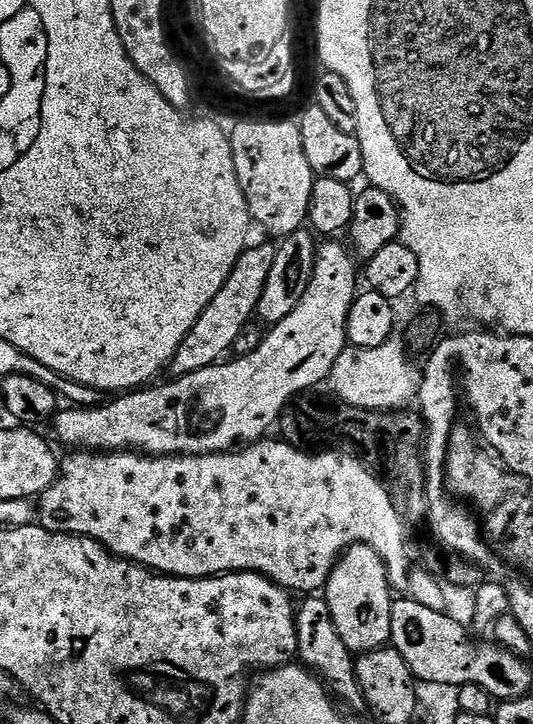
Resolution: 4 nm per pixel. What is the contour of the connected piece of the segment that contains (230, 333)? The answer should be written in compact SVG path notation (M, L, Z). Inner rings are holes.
M260 244L257 248L245 247L238 258L230 278L214 294L210 306L202 310L198 322L190 330L190 334L183 339L182 346L175 352L168 370L173 377L185 376L196 370L209 368L210 365L219 363L223 356L243 334L244 327L256 316L256 307L262 298L262 290L266 290L266 278L270 278L270 266L274 266L276 248L273 245Z

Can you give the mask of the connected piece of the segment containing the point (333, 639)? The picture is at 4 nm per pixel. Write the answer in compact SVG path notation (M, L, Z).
M308 598L304 605L299 605L296 613L296 633L298 634L298 656L301 661L323 683L337 701L349 700L360 704L362 697L356 681L356 666L353 653L349 652L346 642L338 634L332 621L328 604L323 598Z

